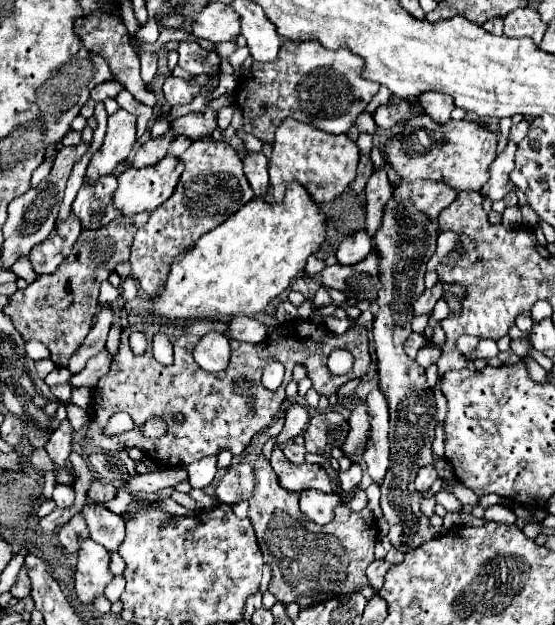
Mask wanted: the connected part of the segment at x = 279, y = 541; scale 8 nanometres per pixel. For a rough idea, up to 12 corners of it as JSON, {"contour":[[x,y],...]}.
{"contour":[[268,461],[254,463],[250,521],[268,591],[300,609],[374,595],[370,511],[298,509]]}

